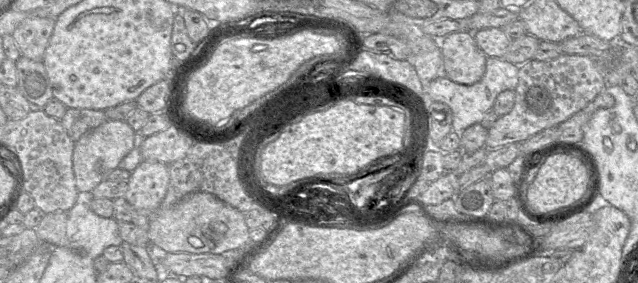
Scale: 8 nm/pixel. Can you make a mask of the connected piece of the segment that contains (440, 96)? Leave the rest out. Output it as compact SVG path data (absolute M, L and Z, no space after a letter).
M487 57L486 70L482 79L471 85L458 84L446 76L438 77L425 84L425 93L434 101L448 105L452 112L452 131L461 133L466 128L480 123L484 115L492 110L497 96L505 90L515 90L518 84L519 66L499 57Z

